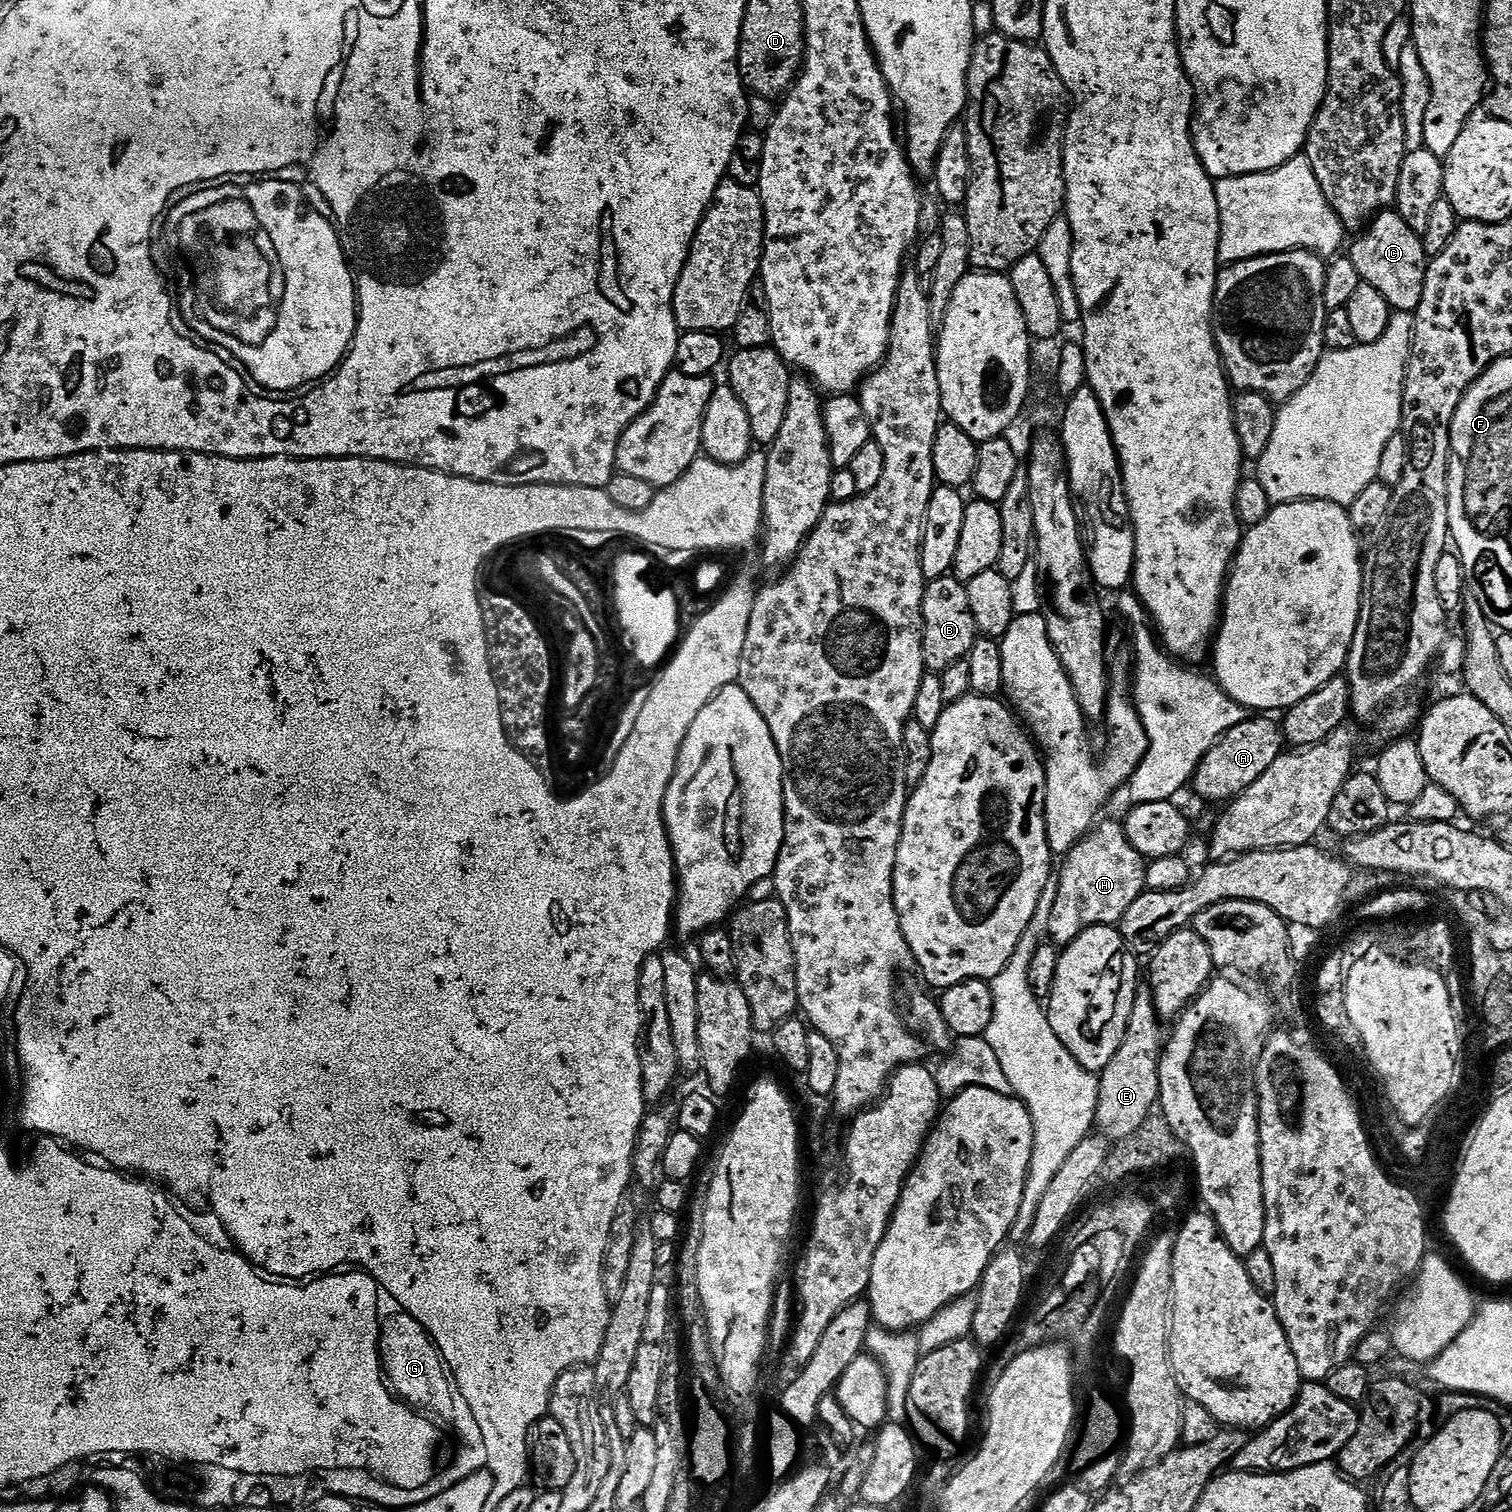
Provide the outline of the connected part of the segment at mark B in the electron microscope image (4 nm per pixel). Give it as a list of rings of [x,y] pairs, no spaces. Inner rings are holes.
[[[949,574],[929,580],[924,586],[922,602],[924,619],[924,666],[929,673],[942,674],[954,662],[965,659],[968,651],[976,645],[978,633],[974,614],[970,610],[970,598],[963,580]]]

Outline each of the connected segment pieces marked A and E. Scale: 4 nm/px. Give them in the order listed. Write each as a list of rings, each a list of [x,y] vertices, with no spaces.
[[[1264,714],[1255,718],[1249,718],[1221,737],[1203,760],[1199,771],[1190,781],[1191,790],[1196,791],[1202,799],[1220,805],[1235,800],[1251,784],[1258,782],[1258,778],[1262,778],[1262,774],[1266,774],[1266,770],[1270,770],[1270,766],[1274,766],[1276,759],[1285,751],[1283,727]]]
[[[1148,986],[1137,987],[1123,1044],[1099,1075],[1095,1127],[1110,1142],[1120,1141],[1140,1129],[1151,1117],[1159,1101],[1160,1057],[1164,1046],[1160,1027],[1162,1022],[1155,1008],[1153,989]]]

